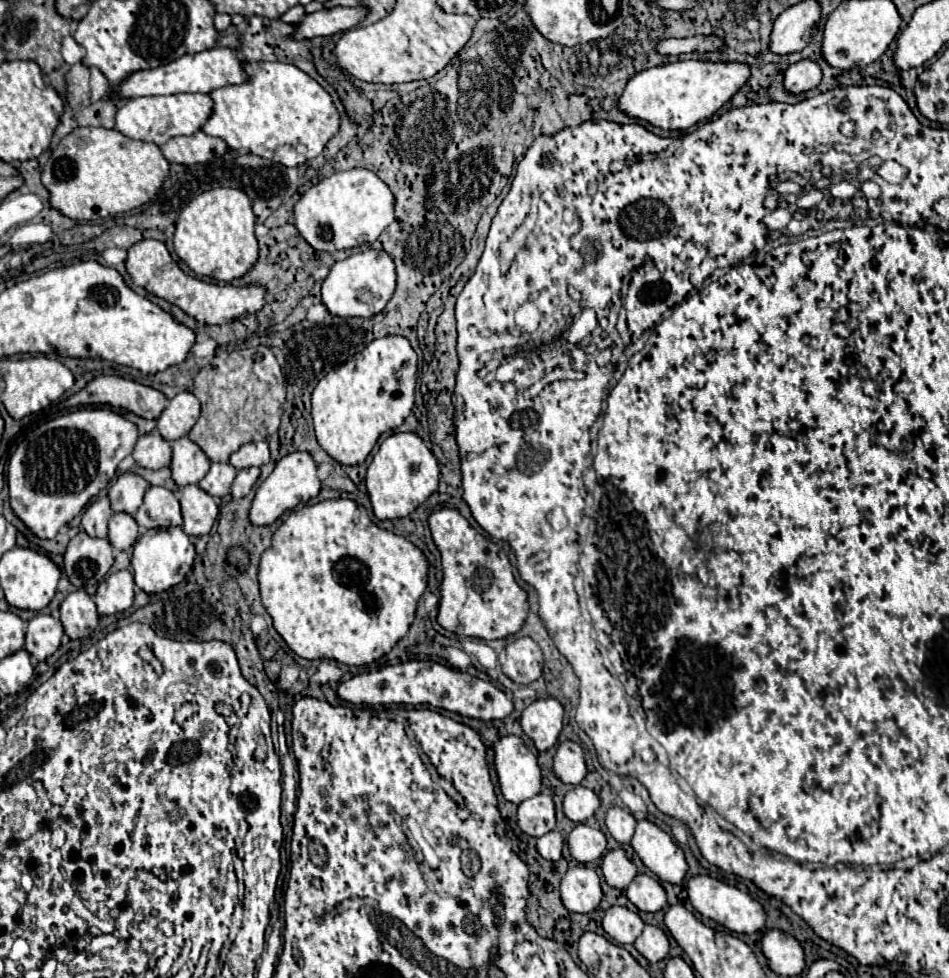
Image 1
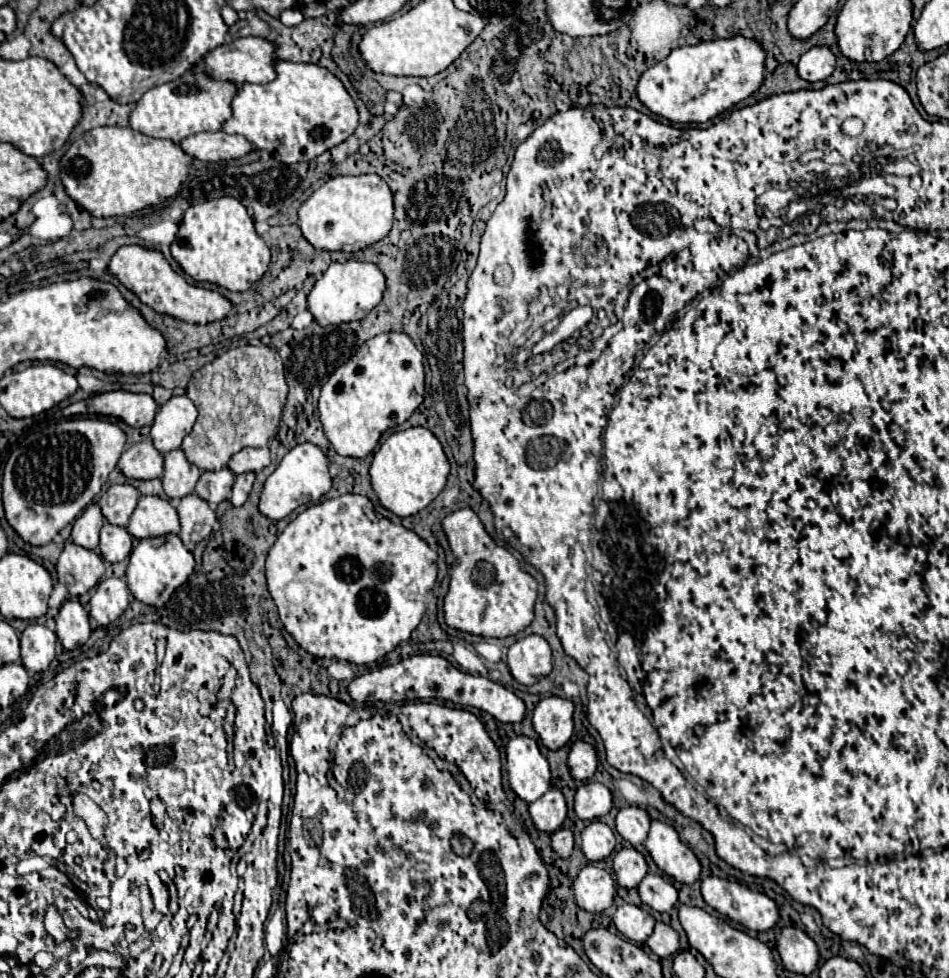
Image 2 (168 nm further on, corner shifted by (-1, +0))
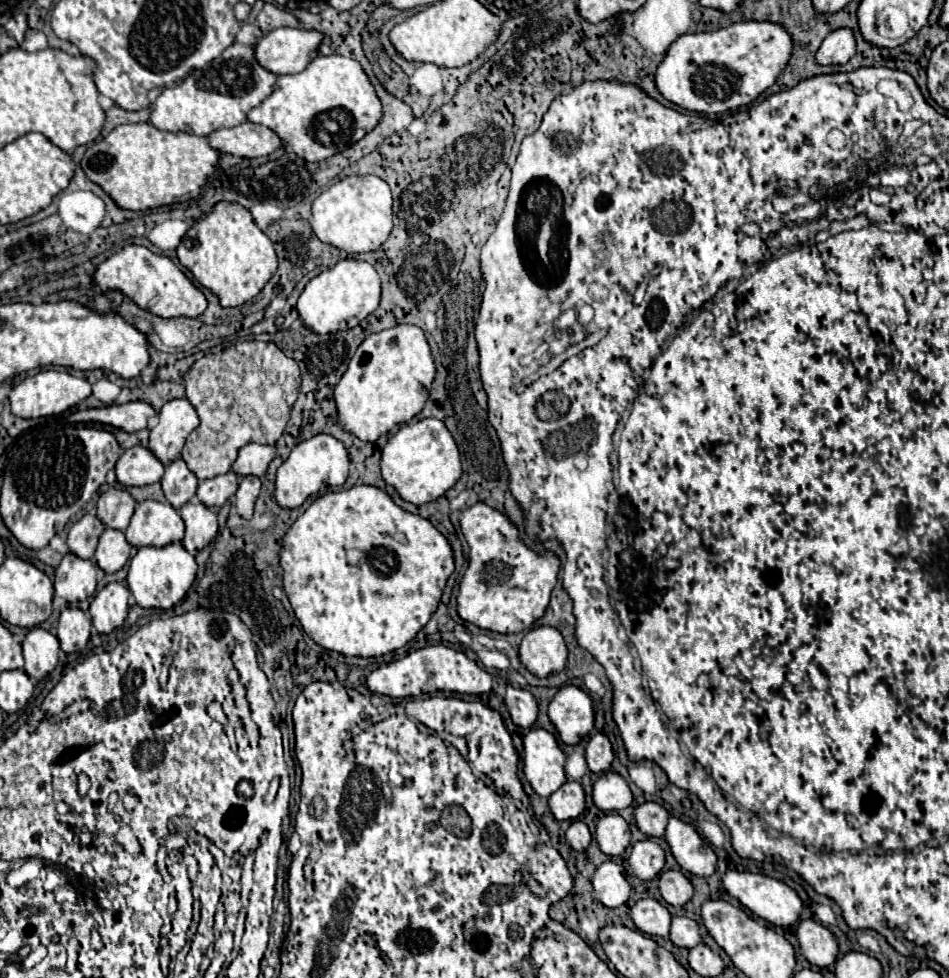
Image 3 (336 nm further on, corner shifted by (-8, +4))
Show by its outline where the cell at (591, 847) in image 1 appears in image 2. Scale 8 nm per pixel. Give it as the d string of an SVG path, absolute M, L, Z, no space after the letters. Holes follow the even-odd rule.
M591 821L581 833L581 849L589 861L607 859L617 845L615 833L601 821Z

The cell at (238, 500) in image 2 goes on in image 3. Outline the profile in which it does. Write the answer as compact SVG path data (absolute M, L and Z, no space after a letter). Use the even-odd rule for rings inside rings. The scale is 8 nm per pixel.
M246 475L240 479L240 487L234 495L234 505L244 519L252 517L252 509L254 509L254 501L256 501L258 493L260 493L260 479L258 477Z

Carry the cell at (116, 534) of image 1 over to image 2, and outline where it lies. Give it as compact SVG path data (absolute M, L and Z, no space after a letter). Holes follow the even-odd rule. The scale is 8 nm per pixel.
M105 523L101 529L101 541L99 541L99 555L107 563L119 563L125 557L129 557L133 547L133 537L127 533L125 527L109 525Z

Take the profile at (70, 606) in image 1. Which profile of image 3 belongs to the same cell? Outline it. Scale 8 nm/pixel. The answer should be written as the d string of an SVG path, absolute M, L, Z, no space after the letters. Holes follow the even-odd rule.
M66 607L58 621L58 641L64 653L82 651L90 639L92 621L80 607Z

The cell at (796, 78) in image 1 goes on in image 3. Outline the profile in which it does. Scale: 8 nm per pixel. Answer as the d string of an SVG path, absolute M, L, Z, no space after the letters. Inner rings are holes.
M850 29L832 31L816 51L816 61L820 65L844 65L856 53L854 33Z

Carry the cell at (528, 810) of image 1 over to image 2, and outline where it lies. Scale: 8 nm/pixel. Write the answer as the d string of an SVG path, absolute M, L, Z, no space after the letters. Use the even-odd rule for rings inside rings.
M549 789L541 799L529 805L535 827L541 831L557 831L567 817L567 803L559 789Z

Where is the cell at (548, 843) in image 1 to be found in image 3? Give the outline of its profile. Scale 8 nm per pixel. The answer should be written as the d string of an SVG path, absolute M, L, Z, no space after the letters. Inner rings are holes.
M572 821L570 827L566 829L566 843L574 849L574 851L584 851L592 841L590 829L586 827L586 823L582 821Z

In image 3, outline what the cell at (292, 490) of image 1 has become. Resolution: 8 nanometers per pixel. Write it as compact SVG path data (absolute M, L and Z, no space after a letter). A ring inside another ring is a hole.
M320 433L320 435L314 435L312 439L298 443L292 449L290 457L278 467L276 489L274 489L276 503L284 509L296 509L306 501L306 497L326 491L328 487L344 485L344 481L348 477L348 463L350 463L348 451L332 435Z

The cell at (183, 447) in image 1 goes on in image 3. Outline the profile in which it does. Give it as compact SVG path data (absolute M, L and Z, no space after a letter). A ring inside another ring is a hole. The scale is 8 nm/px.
M178 457L166 467L166 473L160 483L168 503L178 509L180 505L188 503L194 497L198 487L198 477L188 469L188 465L184 465L184 459Z

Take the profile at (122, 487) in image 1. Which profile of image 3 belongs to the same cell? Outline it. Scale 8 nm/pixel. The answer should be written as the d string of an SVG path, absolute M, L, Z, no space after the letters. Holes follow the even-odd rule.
M112 487L106 493L102 493L98 499L98 519L112 529L126 531L134 507L136 499L126 489Z

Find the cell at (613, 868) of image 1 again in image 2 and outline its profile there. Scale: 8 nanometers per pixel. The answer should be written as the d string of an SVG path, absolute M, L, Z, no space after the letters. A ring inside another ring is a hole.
M623 847L621 851L615 853L613 857L613 871L617 875L617 883L621 887L633 889L641 883L641 879L647 875L649 865L645 857L633 849L633 847Z

